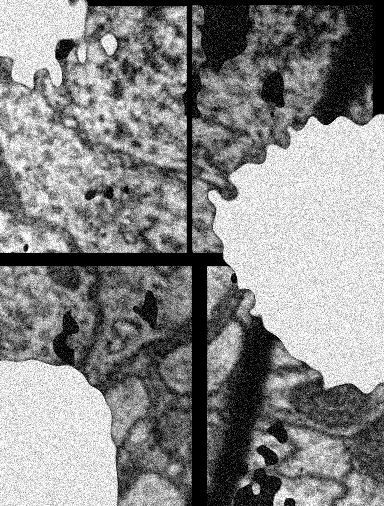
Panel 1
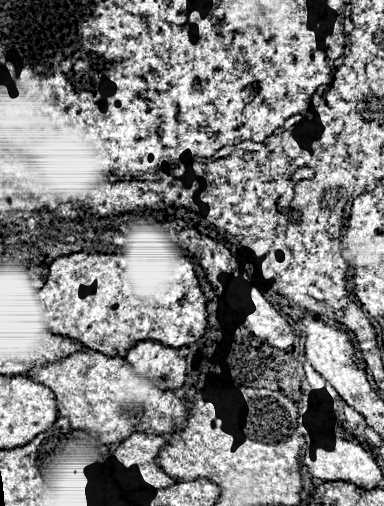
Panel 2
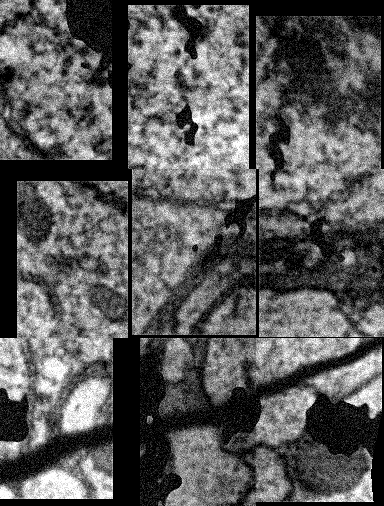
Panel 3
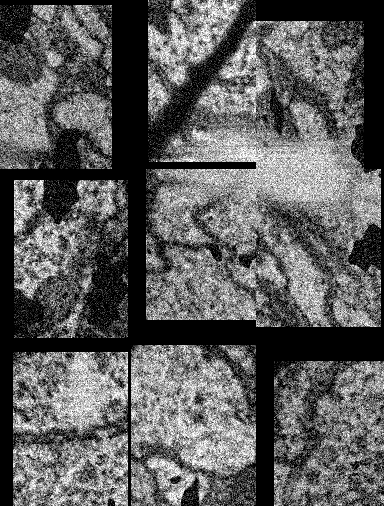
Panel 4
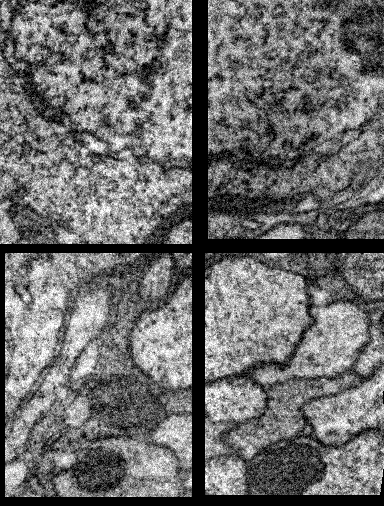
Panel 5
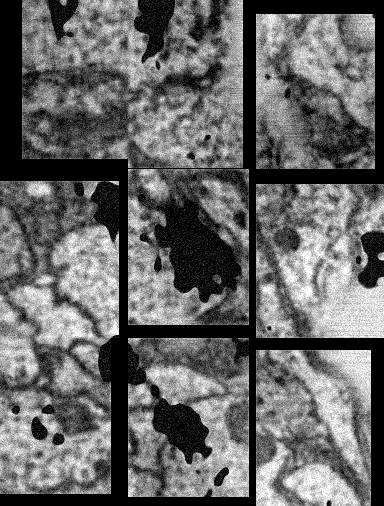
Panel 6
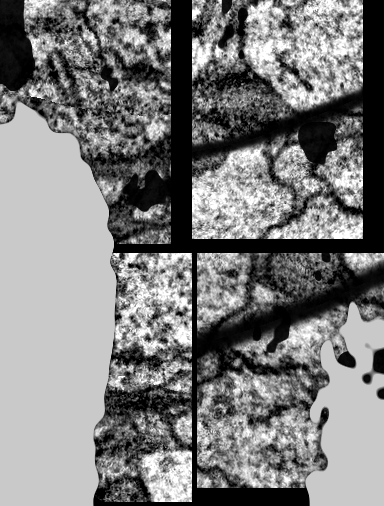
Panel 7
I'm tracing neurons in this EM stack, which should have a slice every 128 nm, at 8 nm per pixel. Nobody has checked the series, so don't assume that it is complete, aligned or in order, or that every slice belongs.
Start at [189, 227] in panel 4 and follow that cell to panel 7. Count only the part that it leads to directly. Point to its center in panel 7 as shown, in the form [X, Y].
[293, 165]

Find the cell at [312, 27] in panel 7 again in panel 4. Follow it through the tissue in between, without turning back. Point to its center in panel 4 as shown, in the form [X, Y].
[172, 395]

